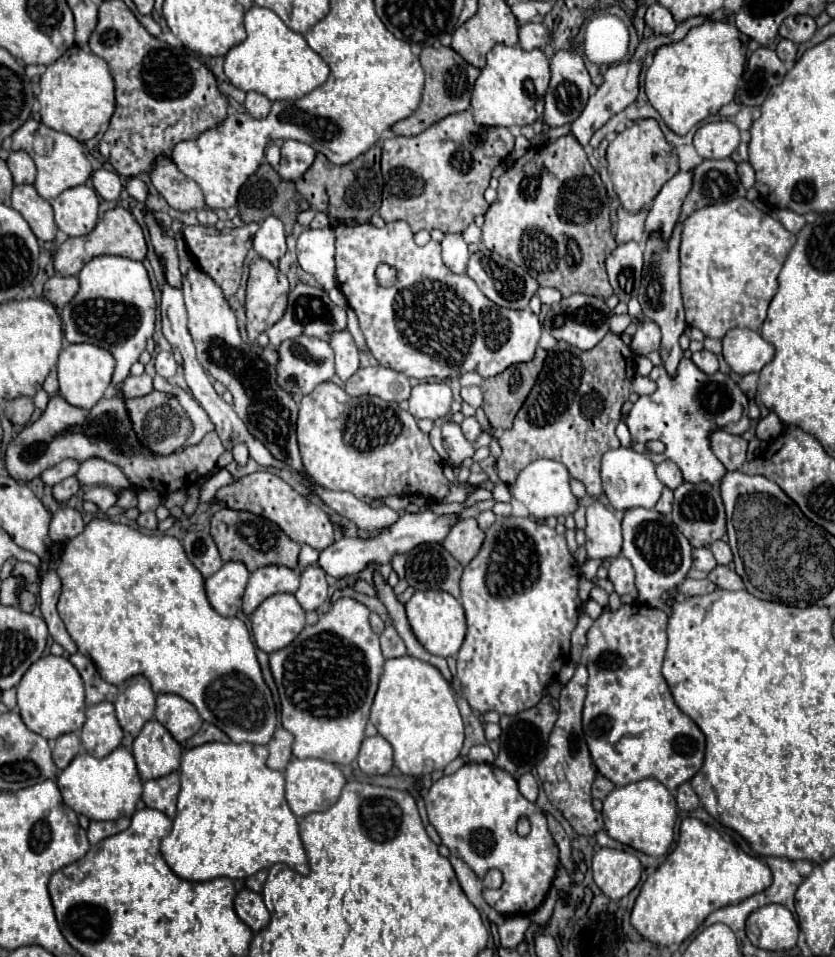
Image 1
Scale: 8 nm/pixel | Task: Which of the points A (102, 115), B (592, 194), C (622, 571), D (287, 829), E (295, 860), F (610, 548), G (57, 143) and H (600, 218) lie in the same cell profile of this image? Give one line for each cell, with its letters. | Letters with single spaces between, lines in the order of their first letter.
A
B H
C
D E
F
G

